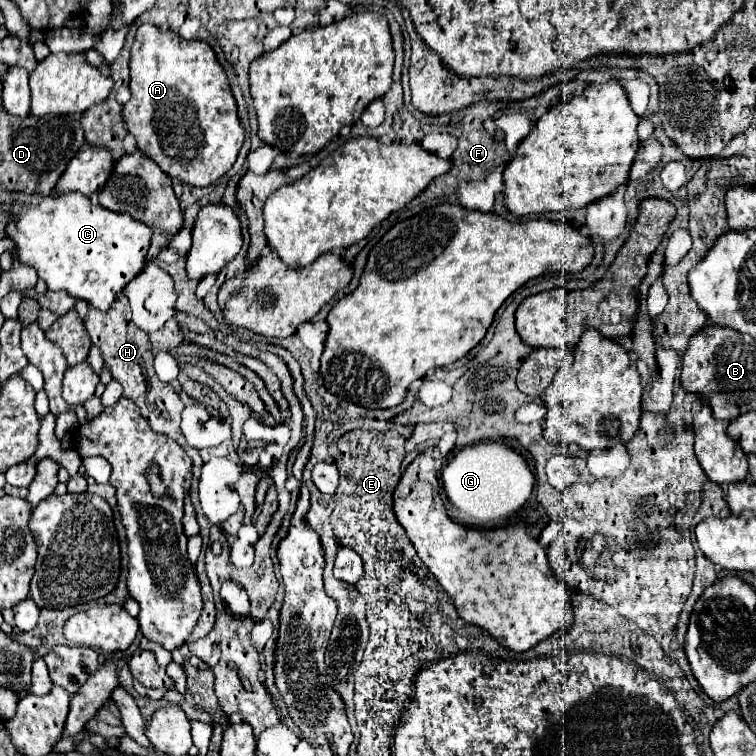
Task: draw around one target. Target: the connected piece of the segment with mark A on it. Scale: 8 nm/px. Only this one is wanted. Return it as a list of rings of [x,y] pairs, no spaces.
[[[150,23],[140,25],[130,51],[130,89],[132,99],[124,105],[128,131],[136,137],[138,149],[144,151],[144,155],[168,177],[178,177],[192,187],[208,187],[234,165],[244,143],[244,127],[238,119],[238,107],[228,77],[206,41],[186,41],[178,33],[160,31]]]

